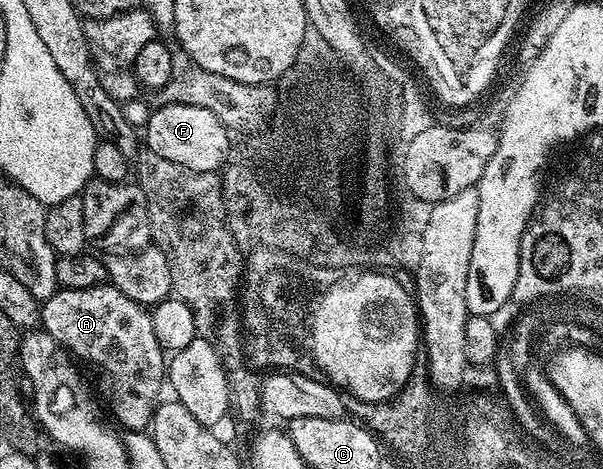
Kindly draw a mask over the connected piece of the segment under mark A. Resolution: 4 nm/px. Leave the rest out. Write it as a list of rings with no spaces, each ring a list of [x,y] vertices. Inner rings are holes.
[[[106,282],[87,290],[62,288],[50,300],[40,305],[40,327],[51,334],[74,361],[86,364],[97,379],[100,399],[109,403],[113,416],[125,430],[148,429],[153,411],[157,409],[161,396],[161,384],[167,380],[167,356],[155,338],[155,326],[151,326],[148,307],[136,304],[112,284]]]

